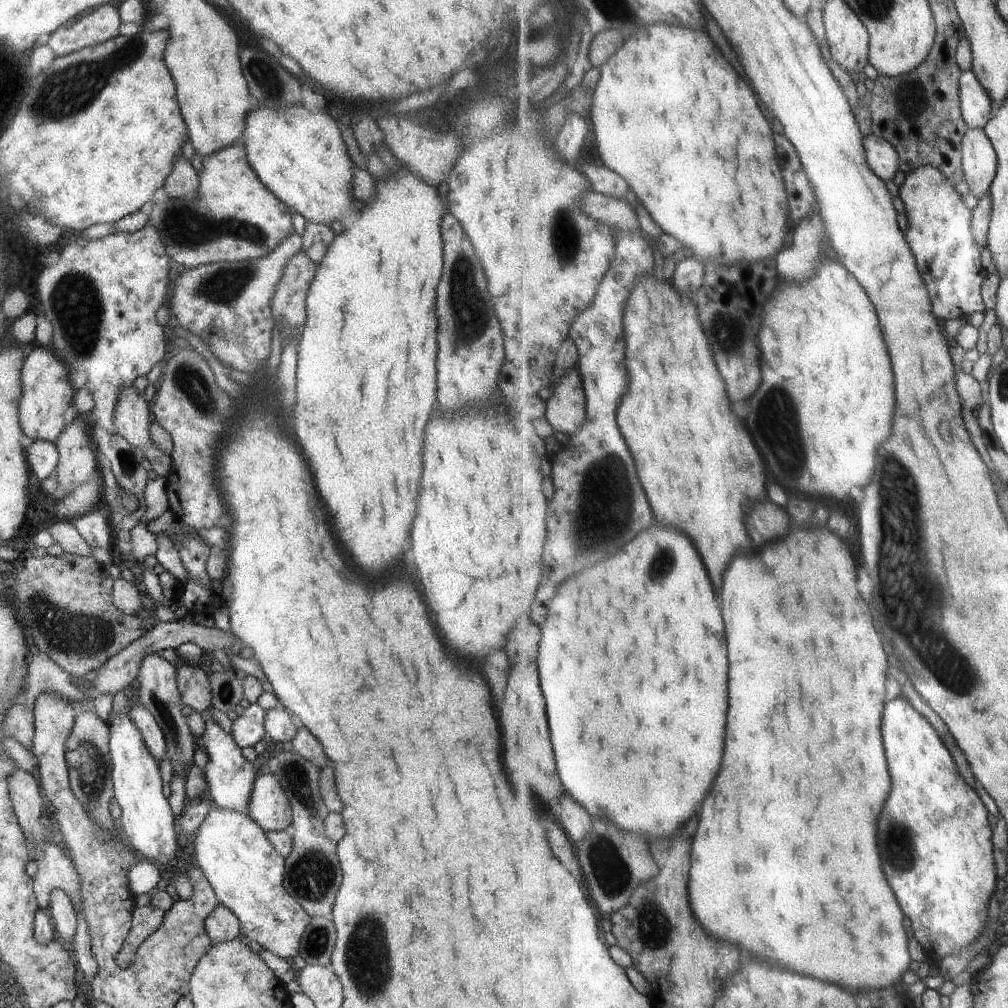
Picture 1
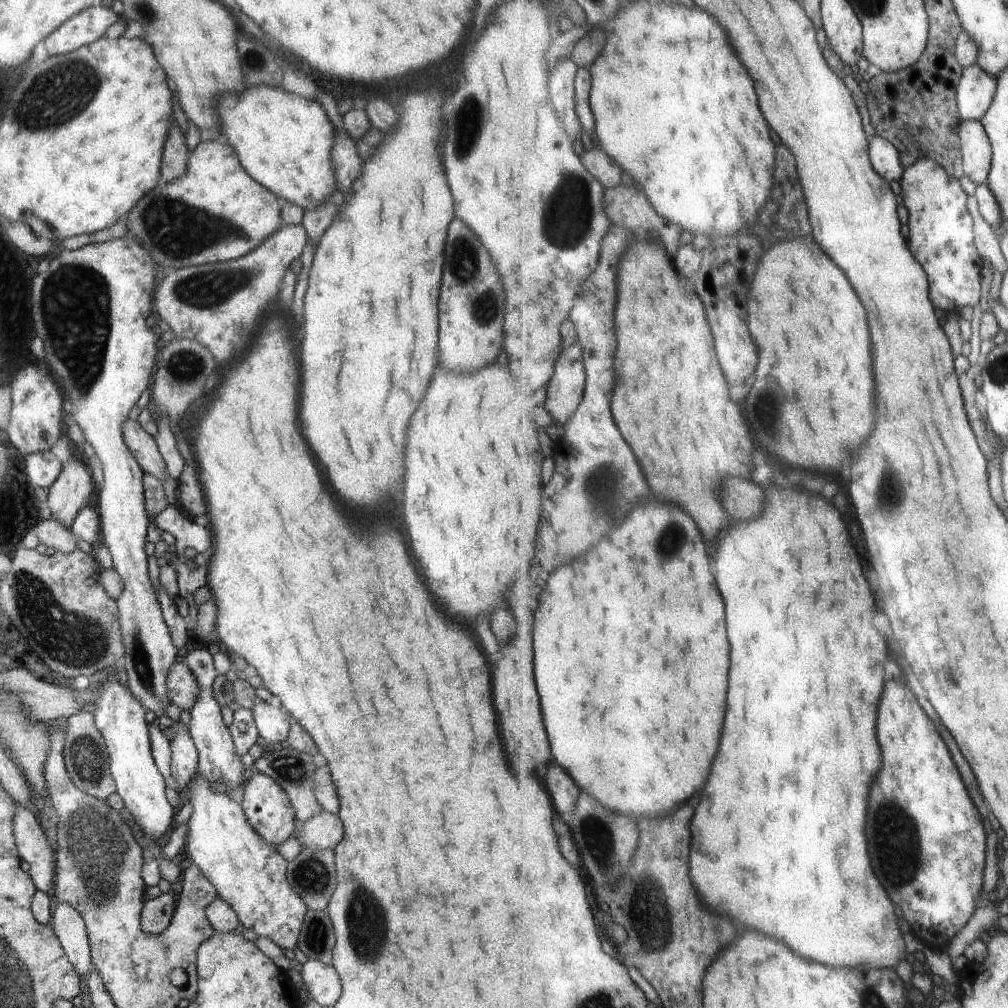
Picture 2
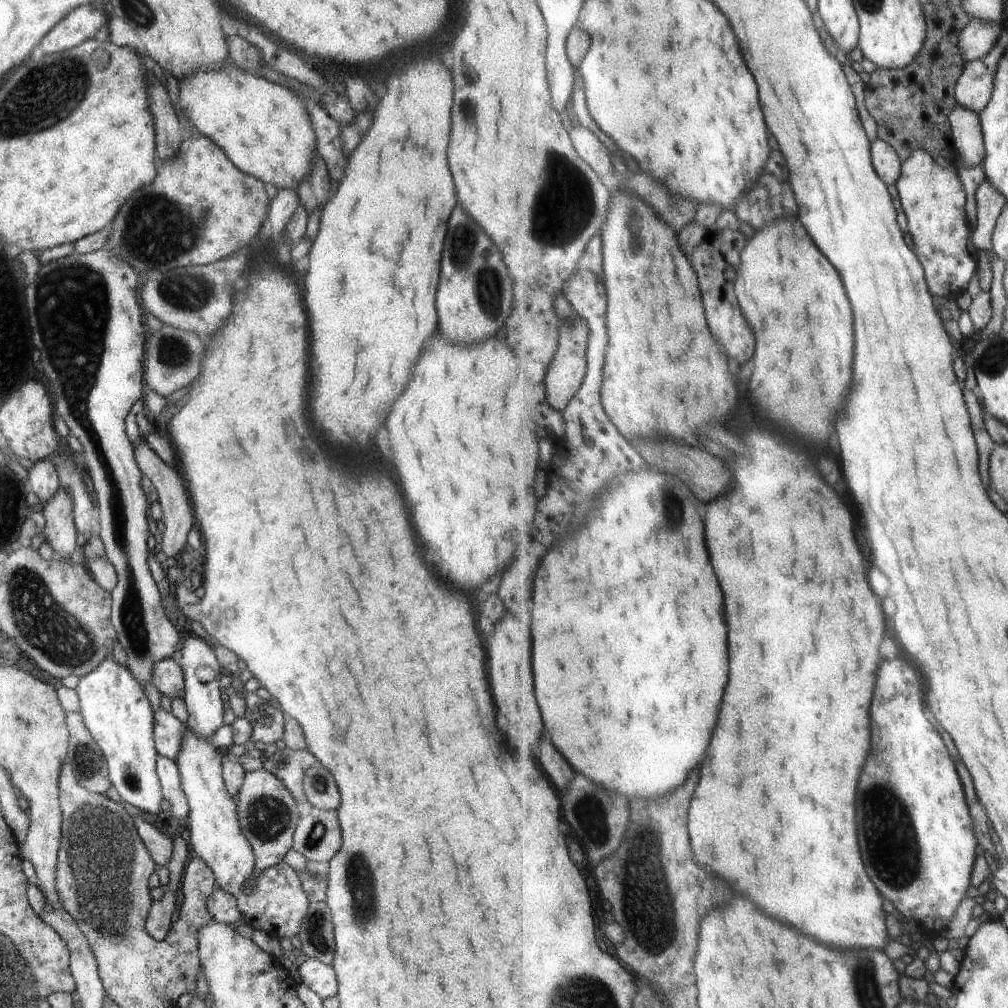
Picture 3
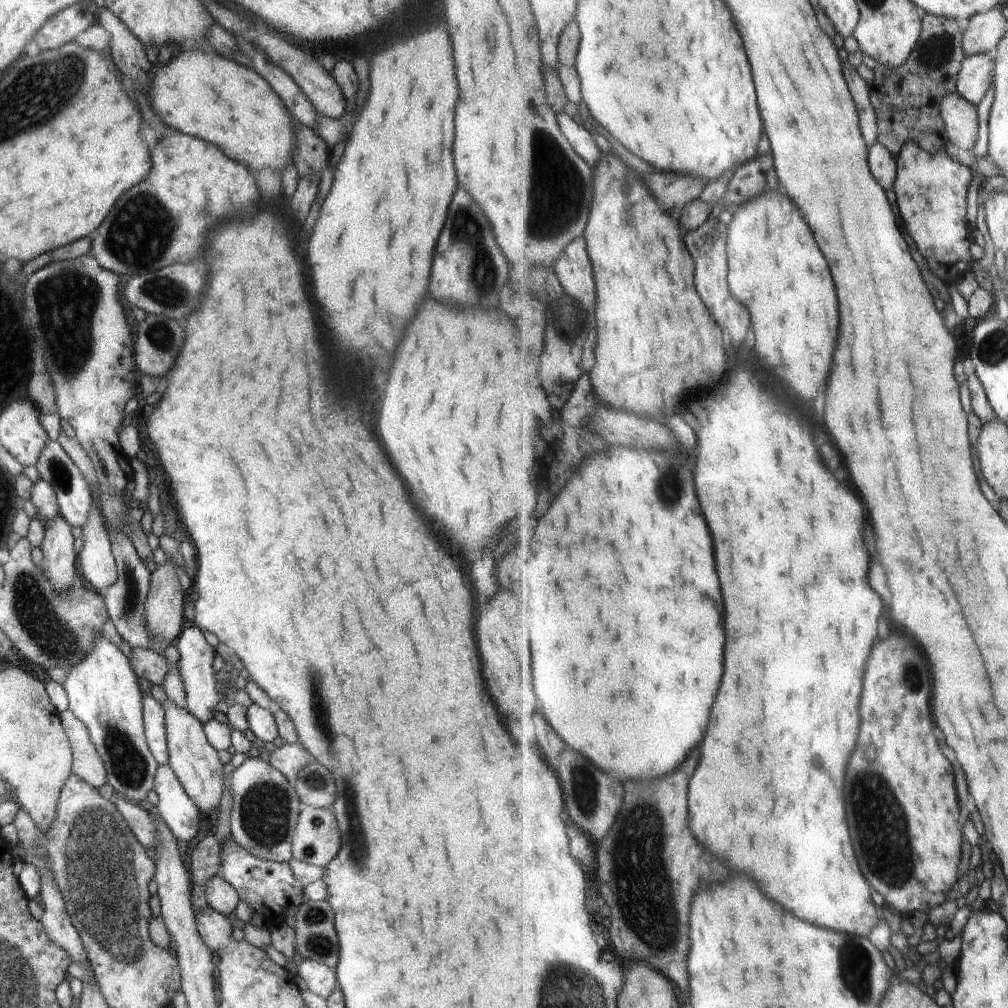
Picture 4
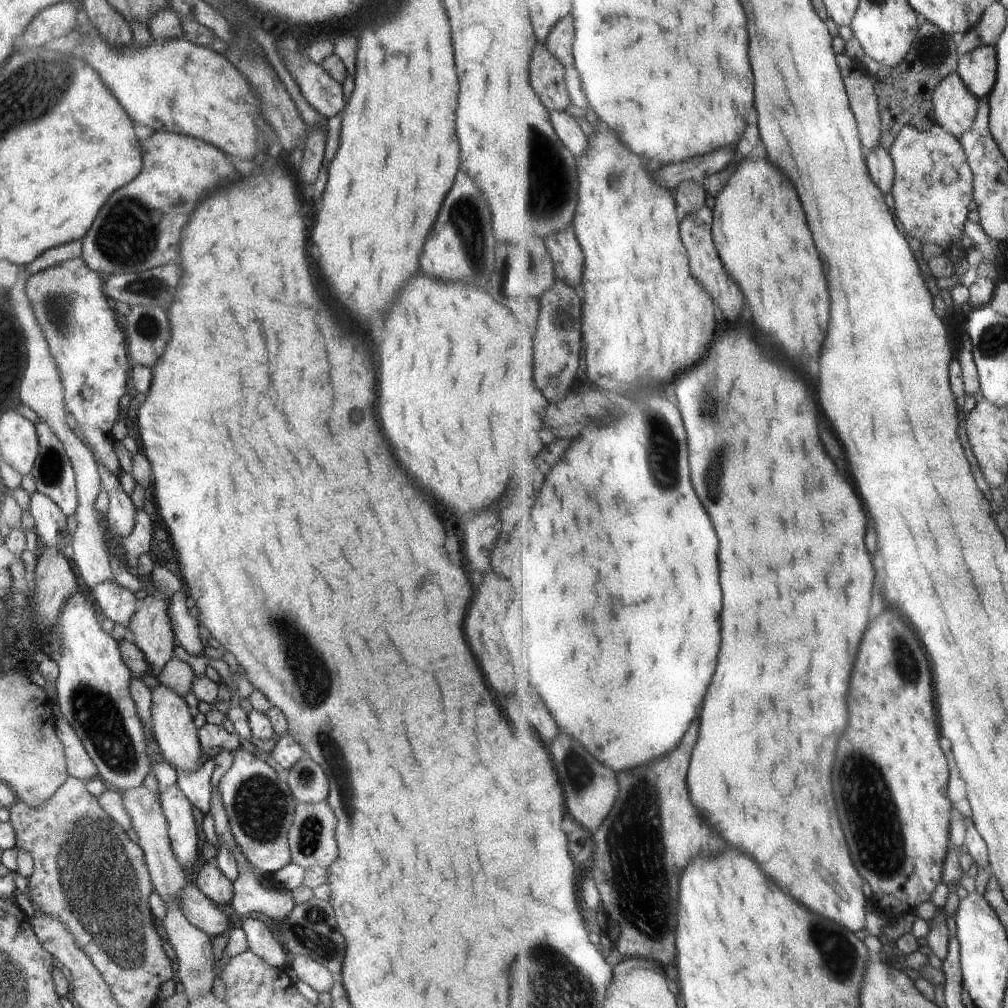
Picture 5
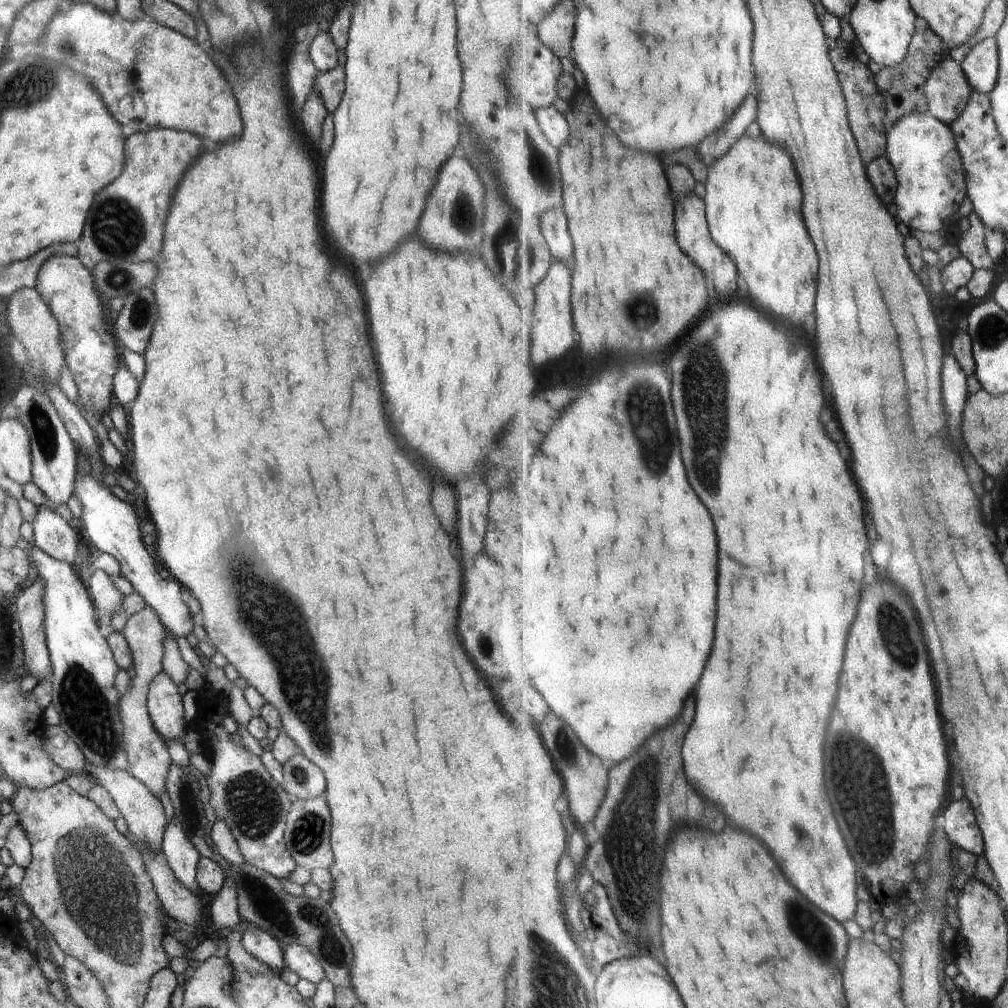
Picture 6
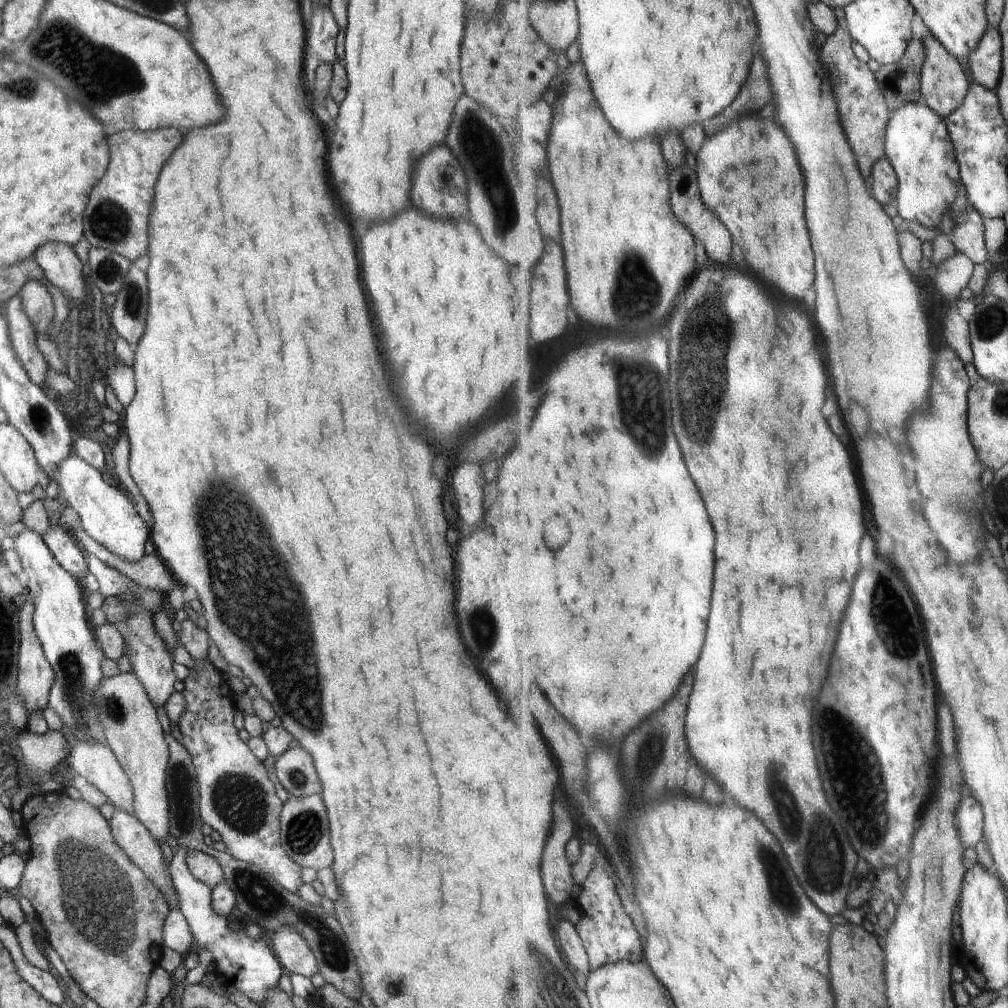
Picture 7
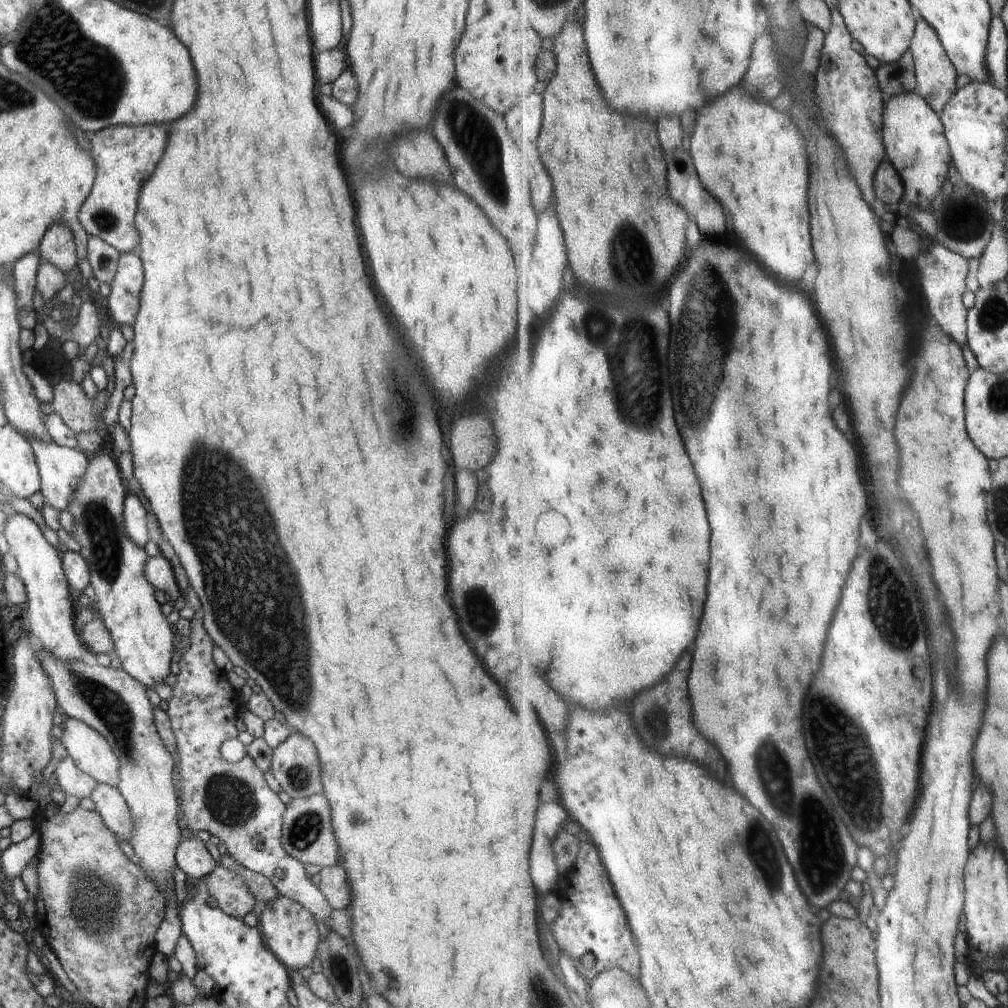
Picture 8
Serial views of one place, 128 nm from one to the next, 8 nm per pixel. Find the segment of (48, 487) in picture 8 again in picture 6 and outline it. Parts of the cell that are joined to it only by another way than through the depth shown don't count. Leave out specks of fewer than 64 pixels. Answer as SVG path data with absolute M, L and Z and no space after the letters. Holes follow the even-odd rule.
M87 467L76 470L74 476L74 498L83 506L79 526L84 527L86 538L93 546L95 553L106 553L116 558L124 577L134 586L147 606L158 614L162 625L175 639L184 636L193 640L193 620L185 599L181 597L182 585L177 581L164 581L154 566L154 560L144 548L139 518L132 505L120 500L109 488L98 484L94 474Z

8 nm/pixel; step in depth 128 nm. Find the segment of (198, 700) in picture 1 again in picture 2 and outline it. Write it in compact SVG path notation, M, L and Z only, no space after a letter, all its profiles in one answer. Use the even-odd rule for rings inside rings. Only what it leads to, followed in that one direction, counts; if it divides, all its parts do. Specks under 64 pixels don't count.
M183 661L175 662L166 677L167 693L172 703L182 711L188 711L194 706L200 692L199 684L188 665Z

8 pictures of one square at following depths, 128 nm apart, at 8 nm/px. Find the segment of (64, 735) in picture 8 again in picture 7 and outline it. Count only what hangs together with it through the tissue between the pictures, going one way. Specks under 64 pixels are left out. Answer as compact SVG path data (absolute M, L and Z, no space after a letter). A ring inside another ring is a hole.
M72 740L64 768L80 774L86 781L96 786L107 797L109 803L134 816L134 794L130 780L107 744L88 744L82 740Z

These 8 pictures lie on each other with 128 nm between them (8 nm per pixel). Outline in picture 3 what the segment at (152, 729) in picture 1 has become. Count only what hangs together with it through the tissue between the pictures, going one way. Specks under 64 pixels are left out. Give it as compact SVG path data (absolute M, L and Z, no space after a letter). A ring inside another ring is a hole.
M158 755L158 758L156 758L156 773L161 786L162 798L168 800L172 817L176 818L183 828L190 808L175 762Z

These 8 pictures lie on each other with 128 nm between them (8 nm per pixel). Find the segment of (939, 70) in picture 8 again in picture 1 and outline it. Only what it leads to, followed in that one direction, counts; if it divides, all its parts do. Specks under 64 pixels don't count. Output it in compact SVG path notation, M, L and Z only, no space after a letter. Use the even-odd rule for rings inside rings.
M971 129L963 142L963 167L970 190L980 199L991 194L999 175L999 154L985 129Z

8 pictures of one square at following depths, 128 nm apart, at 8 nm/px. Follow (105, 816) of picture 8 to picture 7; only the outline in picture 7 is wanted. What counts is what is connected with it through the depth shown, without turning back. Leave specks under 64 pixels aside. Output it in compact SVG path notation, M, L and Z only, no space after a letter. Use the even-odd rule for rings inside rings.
M114 806L112 817L108 820L108 826L112 830L112 836L114 836L116 844L148 876L148 880L152 880L152 884L164 894L166 903L170 908L179 908L180 900L178 900L178 894L176 894L170 872L168 872L168 864L164 860L164 854L162 854L159 844L156 844L156 840L152 840L152 836L148 834L148 830L144 828L135 816L124 812L124 810L120 810L120 808L116 808L116 806Z

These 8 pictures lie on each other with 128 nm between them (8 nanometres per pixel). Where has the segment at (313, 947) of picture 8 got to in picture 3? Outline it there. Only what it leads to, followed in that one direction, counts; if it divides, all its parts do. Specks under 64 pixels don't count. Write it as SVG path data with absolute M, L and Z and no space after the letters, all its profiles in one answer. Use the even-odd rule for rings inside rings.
M308 959L298 967L302 984L316 993L322 1000L334 998L338 993L338 980L331 966L315 959Z

